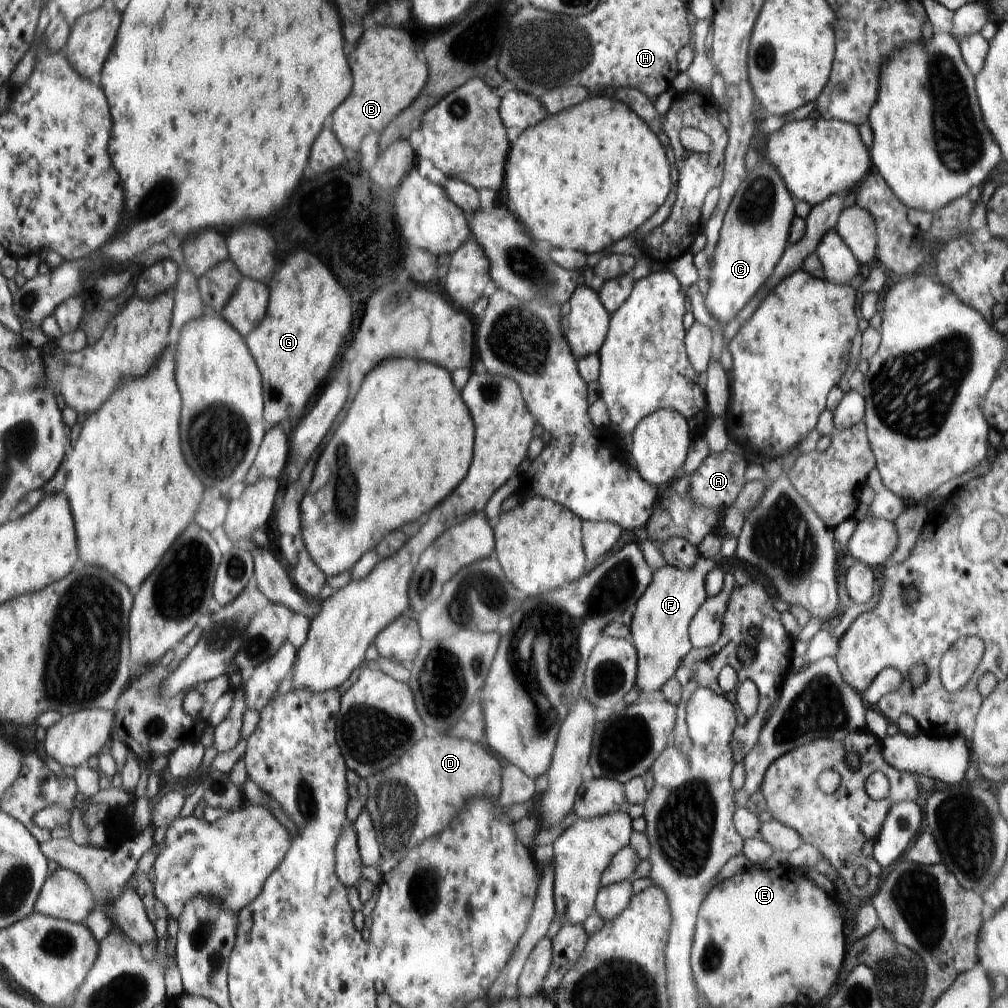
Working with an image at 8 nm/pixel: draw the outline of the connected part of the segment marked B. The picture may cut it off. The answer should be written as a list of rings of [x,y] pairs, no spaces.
[[[374,27],[363,31],[358,46],[350,52],[354,66],[354,92],[350,102],[334,110],[332,130],[343,148],[358,152],[360,140],[368,132],[384,130],[422,92],[428,80],[428,67],[416,58],[414,42],[403,28]]]

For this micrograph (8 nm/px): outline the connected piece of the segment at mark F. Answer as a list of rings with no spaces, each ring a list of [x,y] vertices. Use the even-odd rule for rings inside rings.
[[[699,556],[695,567],[690,570],[677,569],[670,565],[654,570],[652,582],[646,587],[640,598],[633,602],[633,619],[629,629],[632,635],[630,641],[637,652],[635,687],[640,690],[640,693],[661,690],[666,681],[676,675],[682,659],[694,648],[690,640],[689,624],[692,617],[698,612],[698,609],[708,597],[704,590],[704,577],[721,563],[722,560],[720,558],[705,559]]]

